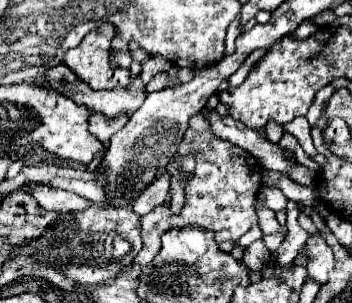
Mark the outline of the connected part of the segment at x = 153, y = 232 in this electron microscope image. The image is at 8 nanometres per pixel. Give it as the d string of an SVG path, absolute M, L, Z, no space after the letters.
M196 114L194 118L190 118L190 126L176 152L176 162L180 162L180 158L188 154L196 158L196 168L190 174L190 178L182 182L184 196L186 196L184 208L180 210L180 214L172 214L170 196L168 196L164 206L158 206L158 210L152 210L150 214L140 218L144 248L134 260L134 264L138 266L148 264L160 250L160 236L170 228L180 228L182 222L184 226L198 224L200 228L214 232L214 240L220 244L224 240L236 242L258 220L254 210L254 200L260 190L262 174L258 170L256 160L250 154L246 154L246 150L234 146L228 140L216 138L210 130L210 124L200 114Z

